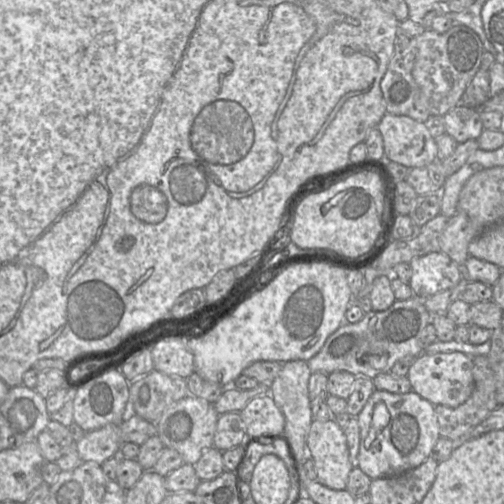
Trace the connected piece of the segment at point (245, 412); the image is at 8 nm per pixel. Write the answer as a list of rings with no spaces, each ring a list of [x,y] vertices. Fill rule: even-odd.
[[[271,395],[254,397],[239,413],[245,424],[246,438],[284,431],[285,417]]]

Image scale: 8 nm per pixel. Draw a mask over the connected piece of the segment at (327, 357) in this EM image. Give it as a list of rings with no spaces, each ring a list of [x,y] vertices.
[[[415,296],[407,300],[395,300],[386,310],[371,310],[355,323],[345,323],[332,333],[320,351],[307,361],[311,372],[331,374],[347,371],[371,379],[389,373],[393,365],[402,358],[416,358],[423,353],[422,333],[431,322],[431,314],[423,299]]]

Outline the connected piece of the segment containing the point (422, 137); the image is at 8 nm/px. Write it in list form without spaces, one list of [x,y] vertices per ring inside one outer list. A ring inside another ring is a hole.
[[[385,113],[377,125],[382,138],[384,156],[408,168],[423,167],[437,159],[437,145],[424,122],[409,116]]]

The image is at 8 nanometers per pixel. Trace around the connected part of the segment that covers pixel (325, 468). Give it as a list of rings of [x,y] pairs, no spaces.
[[[334,418],[312,421],[307,452],[314,461],[318,482],[333,490],[346,489],[353,466],[344,430]]]

